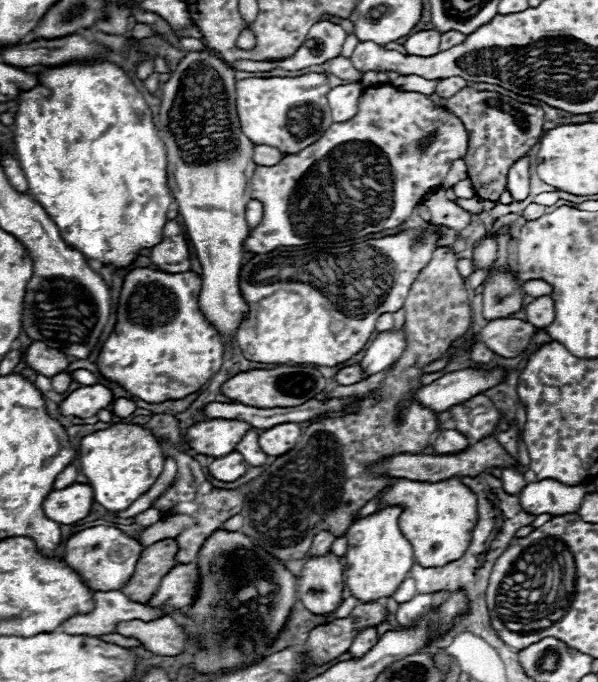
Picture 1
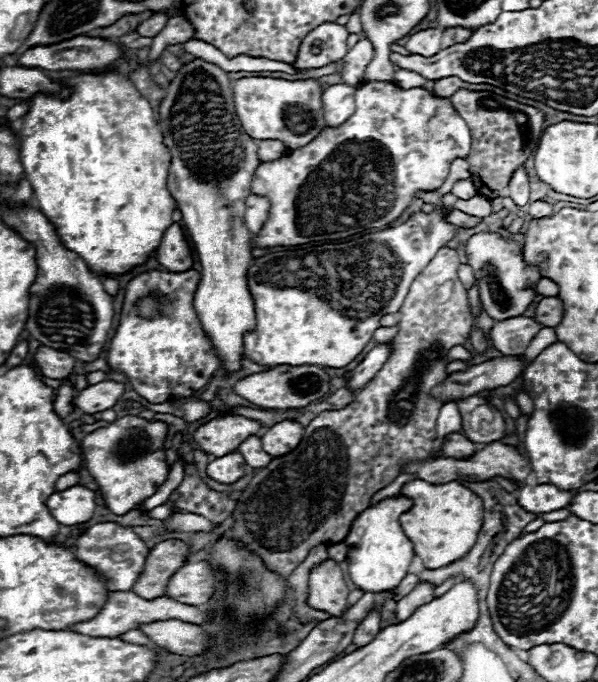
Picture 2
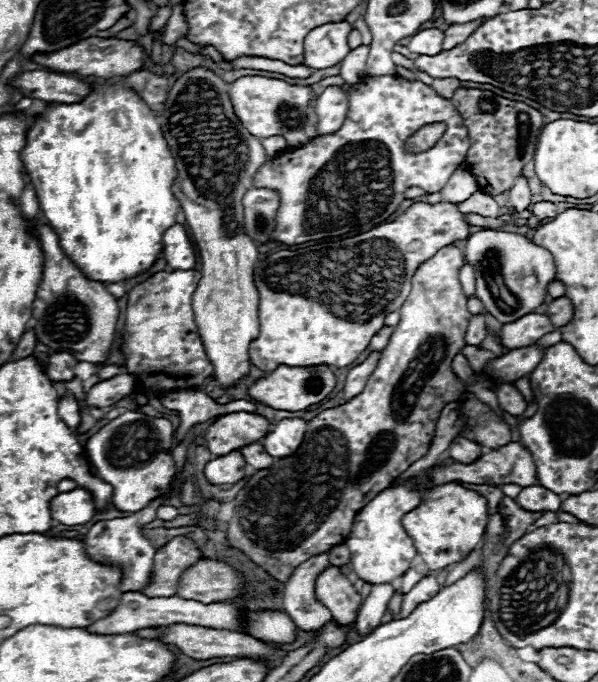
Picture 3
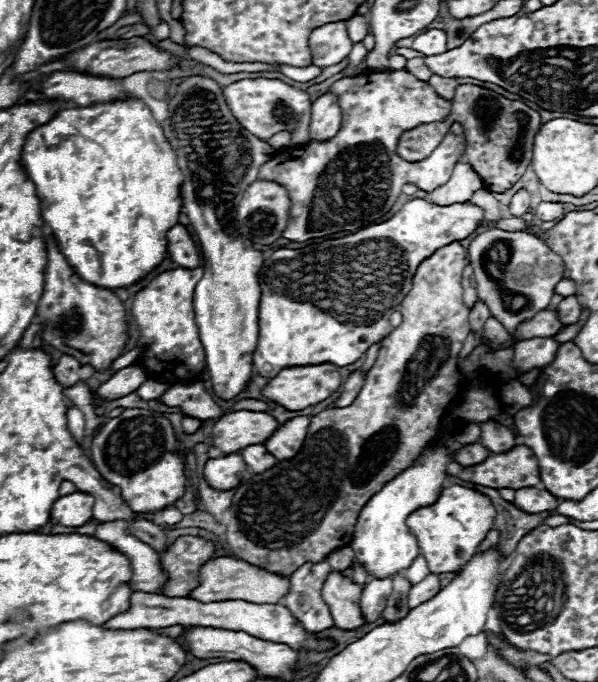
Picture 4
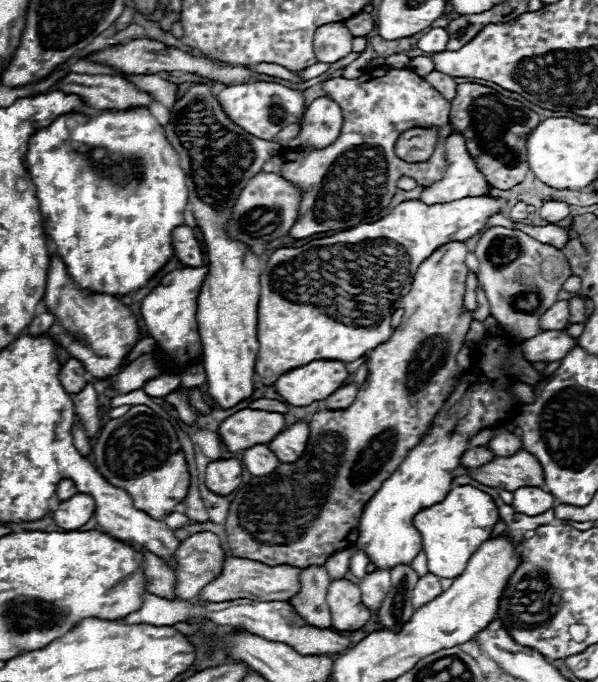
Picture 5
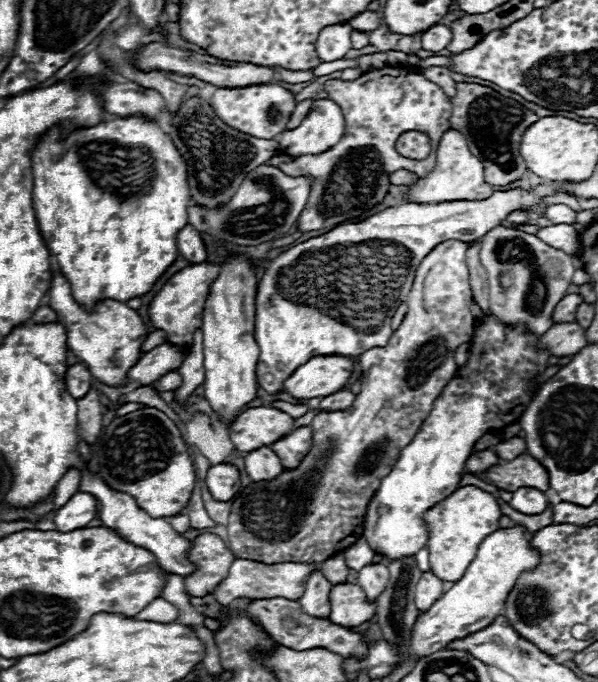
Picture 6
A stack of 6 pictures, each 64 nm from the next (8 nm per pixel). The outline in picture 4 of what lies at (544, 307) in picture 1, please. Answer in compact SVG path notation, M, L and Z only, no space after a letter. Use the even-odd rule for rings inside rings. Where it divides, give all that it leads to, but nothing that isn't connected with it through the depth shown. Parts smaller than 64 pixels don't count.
M568 296L556 306L556 312L560 314L560 322L564 322L564 326L568 326L568 324L578 322L578 318L580 318L580 304L578 304L578 300L574 296Z

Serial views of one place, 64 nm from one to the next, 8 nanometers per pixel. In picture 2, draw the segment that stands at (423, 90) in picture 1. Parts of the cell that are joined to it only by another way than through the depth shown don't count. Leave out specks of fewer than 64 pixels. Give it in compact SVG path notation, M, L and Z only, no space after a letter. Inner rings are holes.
M402 68L396 70L394 84L398 84L404 90L410 90L410 88L426 88L426 80L420 74L410 72L410 70L402 70Z

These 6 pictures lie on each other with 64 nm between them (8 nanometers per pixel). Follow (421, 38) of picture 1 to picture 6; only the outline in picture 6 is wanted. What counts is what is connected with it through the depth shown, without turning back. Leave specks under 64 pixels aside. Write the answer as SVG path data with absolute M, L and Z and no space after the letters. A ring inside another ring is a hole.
M436 24L432 28L428 28L424 34L422 34L422 50L428 50L428 52L440 52L444 50L452 40L452 32L448 26L444 24Z

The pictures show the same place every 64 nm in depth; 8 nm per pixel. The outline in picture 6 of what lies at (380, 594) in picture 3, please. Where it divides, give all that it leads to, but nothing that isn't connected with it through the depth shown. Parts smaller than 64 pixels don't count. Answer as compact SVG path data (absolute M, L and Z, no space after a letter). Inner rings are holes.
M378 562L378 564L368 564L358 572L358 586L368 594L370 602L376 602L376 598L384 592L384 586L388 586L390 572L388 568Z

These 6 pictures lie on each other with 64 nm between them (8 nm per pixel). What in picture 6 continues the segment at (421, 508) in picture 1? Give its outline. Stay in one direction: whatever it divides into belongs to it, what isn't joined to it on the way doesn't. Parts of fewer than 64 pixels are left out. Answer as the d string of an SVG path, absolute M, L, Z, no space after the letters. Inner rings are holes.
M462 486L454 490L448 498L424 512L422 520L428 528L426 548L430 552L430 570L440 580L456 582L466 572L468 564L476 556L480 542L498 530L498 520L502 512L496 498L476 486Z

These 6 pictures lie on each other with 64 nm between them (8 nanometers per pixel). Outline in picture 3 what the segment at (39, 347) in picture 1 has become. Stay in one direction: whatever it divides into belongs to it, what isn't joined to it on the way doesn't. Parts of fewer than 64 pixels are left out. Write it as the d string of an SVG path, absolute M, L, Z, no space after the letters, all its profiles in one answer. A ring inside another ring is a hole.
M52 352L46 360L46 368L44 372L48 374L48 378L62 382L62 380L72 380L74 378L74 366L78 364L78 360L68 354L68 352Z

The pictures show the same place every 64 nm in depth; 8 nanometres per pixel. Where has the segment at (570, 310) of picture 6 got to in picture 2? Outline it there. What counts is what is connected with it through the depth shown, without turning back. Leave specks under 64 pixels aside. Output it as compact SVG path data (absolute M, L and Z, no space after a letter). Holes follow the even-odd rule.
M518 316L494 322L488 336L492 340L492 346L502 352L502 356L520 356L540 328L542 326L534 318Z

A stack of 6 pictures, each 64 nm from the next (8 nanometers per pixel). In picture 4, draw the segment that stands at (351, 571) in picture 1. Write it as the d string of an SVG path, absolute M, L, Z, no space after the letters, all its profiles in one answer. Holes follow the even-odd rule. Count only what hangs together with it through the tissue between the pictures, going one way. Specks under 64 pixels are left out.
M432 444L424 450L424 454L414 460L410 468L400 472L392 482L388 482L378 494L374 494L364 510L360 512L360 518L356 520L354 538L350 542L350 548L354 550L354 560L374 578L390 578L394 572L410 568L414 558L420 554L416 536L410 534L406 526L408 514L414 510L432 504L440 490L442 482L446 478L446 464L452 462L448 458L448 448L440 444Z

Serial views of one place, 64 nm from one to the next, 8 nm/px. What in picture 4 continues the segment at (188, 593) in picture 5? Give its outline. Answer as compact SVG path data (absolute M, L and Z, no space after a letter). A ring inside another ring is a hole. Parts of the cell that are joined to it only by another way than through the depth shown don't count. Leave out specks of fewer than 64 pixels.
M198 536L176 538L164 554L160 554L160 566L168 574L168 582L162 586L160 594L168 598L188 596L188 592L198 584L198 570L204 562L214 558L214 546Z

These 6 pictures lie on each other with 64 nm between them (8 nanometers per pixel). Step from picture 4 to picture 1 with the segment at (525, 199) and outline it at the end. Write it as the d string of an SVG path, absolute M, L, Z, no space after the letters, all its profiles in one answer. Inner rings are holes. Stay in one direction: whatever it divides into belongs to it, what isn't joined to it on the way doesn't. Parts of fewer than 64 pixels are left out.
M528 156L520 158L520 162L514 162L512 168L508 170L508 178L506 178L506 184L514 196L514 200L524 200L528 196L528 168L530 168L530 162L528 162Z

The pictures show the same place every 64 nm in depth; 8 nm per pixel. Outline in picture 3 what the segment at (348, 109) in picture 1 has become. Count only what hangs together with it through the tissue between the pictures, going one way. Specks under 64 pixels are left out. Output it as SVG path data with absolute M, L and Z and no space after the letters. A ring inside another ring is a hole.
M340 86L326 88L316 100L316 114L318 134L336 132L348 114L348 92L344 92Z

